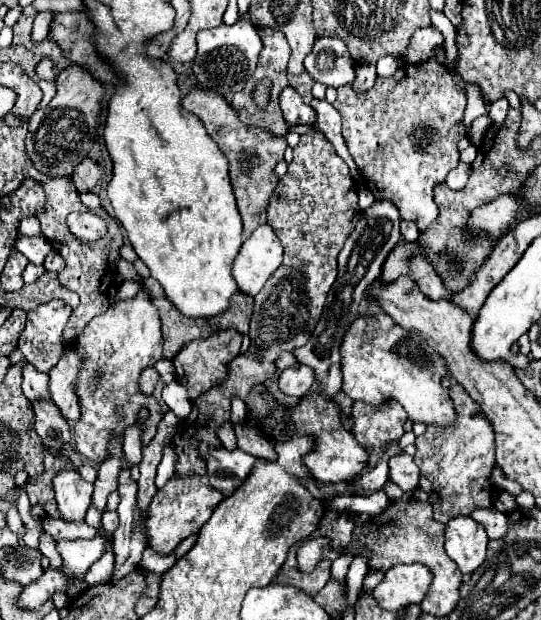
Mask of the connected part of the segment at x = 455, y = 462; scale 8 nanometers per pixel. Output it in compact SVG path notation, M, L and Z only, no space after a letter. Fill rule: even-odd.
M451 384L449 388L455 412L457 412L457 424L447 430L439 430L437 426L427 426L425 434L417 438L417 454L415 464L421 470L421 482L419 486L429 494L429 500L435 506L435 520L449 522L455 516L469 516L475 508L489 508L491 506L491 486L487 484L487 478L495 466L495 432L487 416L483 414L481 406L463 390L457 388L457 384Z

